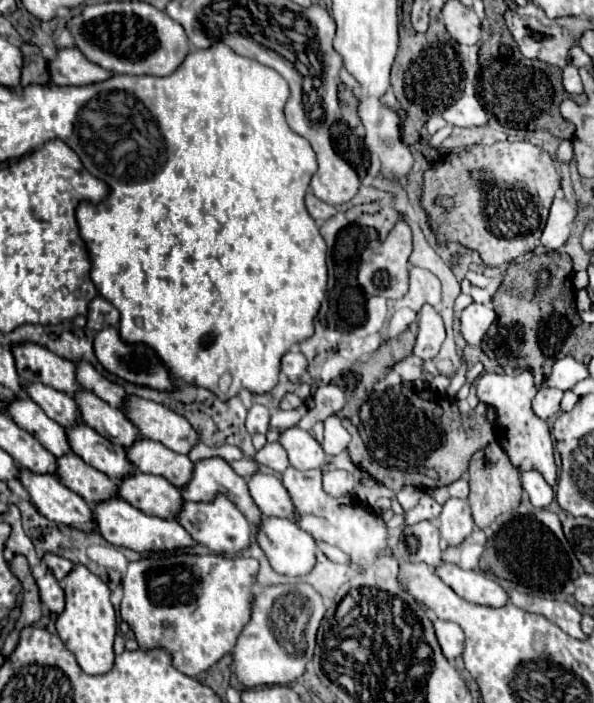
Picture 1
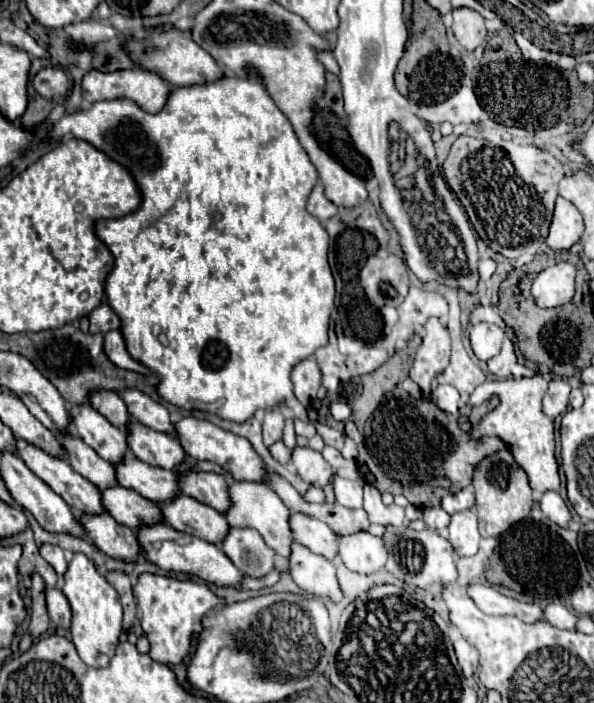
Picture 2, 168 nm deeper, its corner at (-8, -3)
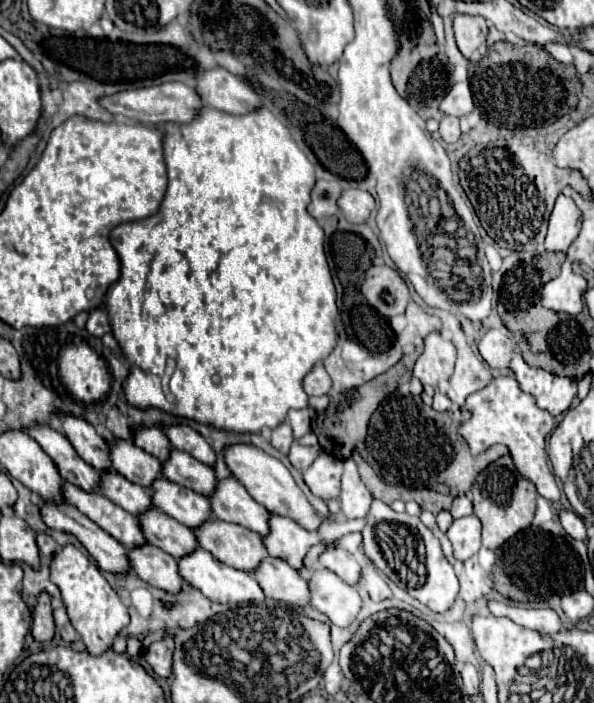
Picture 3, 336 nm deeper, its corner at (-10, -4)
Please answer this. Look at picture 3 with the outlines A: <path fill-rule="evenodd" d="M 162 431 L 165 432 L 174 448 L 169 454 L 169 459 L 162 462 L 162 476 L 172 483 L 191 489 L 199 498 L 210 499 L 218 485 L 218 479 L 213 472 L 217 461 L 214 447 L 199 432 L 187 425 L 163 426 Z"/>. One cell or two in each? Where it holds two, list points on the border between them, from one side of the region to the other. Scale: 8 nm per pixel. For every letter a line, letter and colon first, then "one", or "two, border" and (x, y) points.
A: two, border (174, 449), (184, 450), (212, 468)

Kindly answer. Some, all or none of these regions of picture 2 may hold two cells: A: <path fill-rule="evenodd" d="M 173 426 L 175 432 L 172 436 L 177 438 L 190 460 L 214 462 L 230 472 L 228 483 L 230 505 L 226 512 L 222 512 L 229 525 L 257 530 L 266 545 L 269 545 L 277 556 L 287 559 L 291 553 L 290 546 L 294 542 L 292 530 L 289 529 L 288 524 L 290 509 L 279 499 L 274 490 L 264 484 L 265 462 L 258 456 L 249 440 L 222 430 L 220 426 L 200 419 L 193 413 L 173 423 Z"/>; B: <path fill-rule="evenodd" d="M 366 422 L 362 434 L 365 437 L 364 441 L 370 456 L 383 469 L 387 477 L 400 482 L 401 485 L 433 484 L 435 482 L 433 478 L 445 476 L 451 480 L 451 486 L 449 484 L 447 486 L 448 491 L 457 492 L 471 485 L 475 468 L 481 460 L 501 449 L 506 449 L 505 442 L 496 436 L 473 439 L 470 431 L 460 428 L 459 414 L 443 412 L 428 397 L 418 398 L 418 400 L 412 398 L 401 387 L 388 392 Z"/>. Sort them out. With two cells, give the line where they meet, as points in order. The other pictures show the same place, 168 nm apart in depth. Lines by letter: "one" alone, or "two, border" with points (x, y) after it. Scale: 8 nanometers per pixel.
A: two, border (230, 478), (247, 480), (263, 483)
B: one

